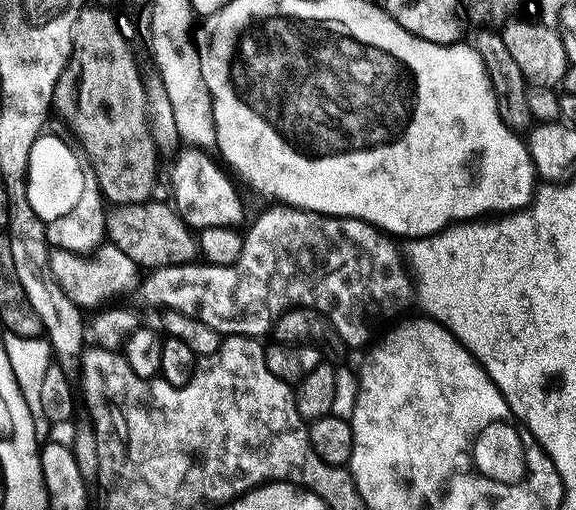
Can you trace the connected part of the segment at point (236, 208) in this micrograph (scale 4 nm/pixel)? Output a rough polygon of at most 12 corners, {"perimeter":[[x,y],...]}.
{"perimeter":[[199,147],[171,165],[170,197],[195,231],[242,226],[228,170]]}

